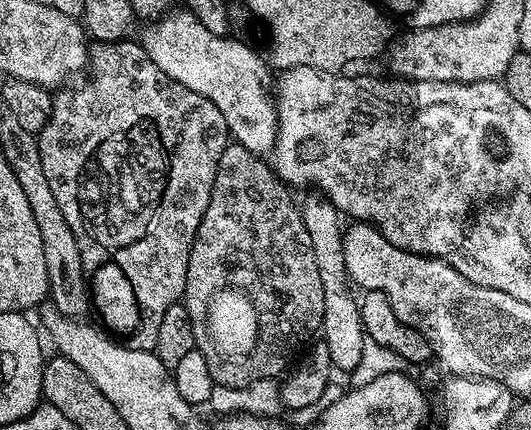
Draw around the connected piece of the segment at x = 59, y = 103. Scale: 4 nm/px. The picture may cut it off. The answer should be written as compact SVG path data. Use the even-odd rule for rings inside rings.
M128 41L102 42L102 56L90 58L90 62L102 66L102 80L114 80L114 90L108 88L108 92L130 96L130 102L140 102L140 110L136 112L152 112L148 116L156 116L154 120L158 120L158 126L150 124L150 128L144 124L124 124L124 130L114 134L114 156L110 154L108 168L112 168L114 176L120 174L120 178L110 186L110 196L116 202L106 208L116 210L100 210L98 218L88 212L76 226L74 216L80 216L80 212L74 208L74 186L70 186L70 180L64 190L58 186L58 148L66 146L66 126L70 126L68 120L72 118L68 108L78 108L74 93L57 93L53 97L52 115L40 129L38 141L46 184L54 191L58 208L66 208L66 216L70 216L70 232L78 240L84 272L90 279L90 302L100 313L99 321L123 345L155 351L158 327L162 316L166 316L166 308L183 299L192 245L212 199L218 160L222 160L230 135L222 112L206 96L198 96L186 84L166 76L148 58L139 41ZM128 132L132 132L132 142L128 142L130 148L124 148L122 156L118 152L122 152L122 138ZM114 160L118 168L114 168Z

